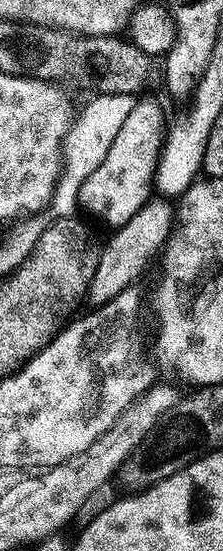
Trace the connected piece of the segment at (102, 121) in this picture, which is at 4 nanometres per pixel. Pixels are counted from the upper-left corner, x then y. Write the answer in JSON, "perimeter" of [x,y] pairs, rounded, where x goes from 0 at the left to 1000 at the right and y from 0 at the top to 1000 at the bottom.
{"perimeter":[[[578,169],[430,171],[341,220],[332,214],[332,220],[305,229],[274,272],[283,312],[269,316],[220,370],[206,374],[197,385],[206,403],[224,405],[260,396],[318,394],[341,388],[363,332],[453,299],[457,290],[489,278],[507,254],[543,238],[543,229],[605,192],[610,181],[610,174]]]}

